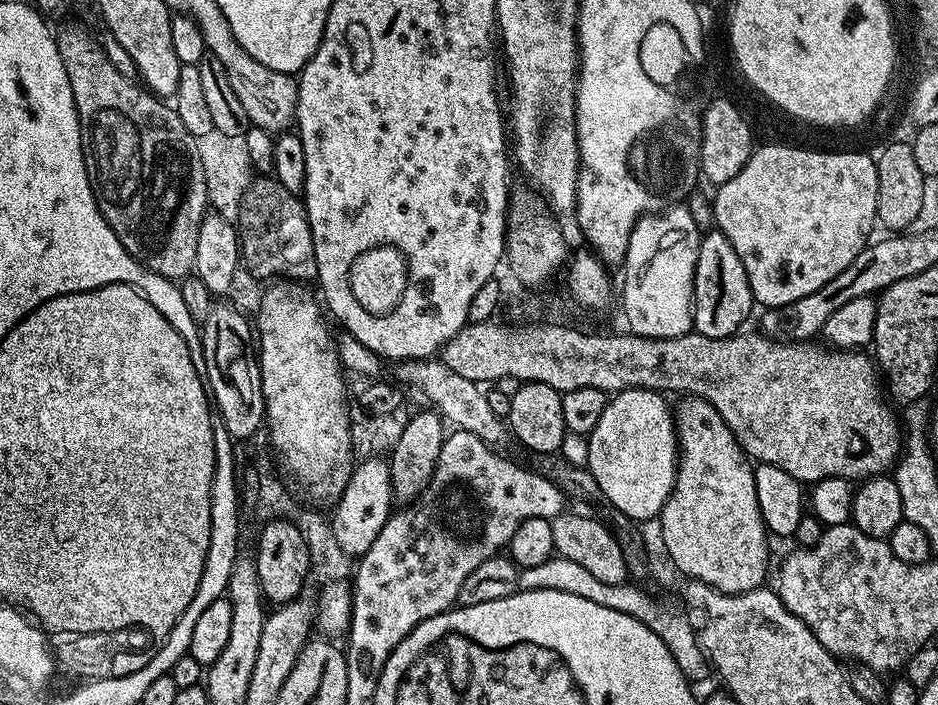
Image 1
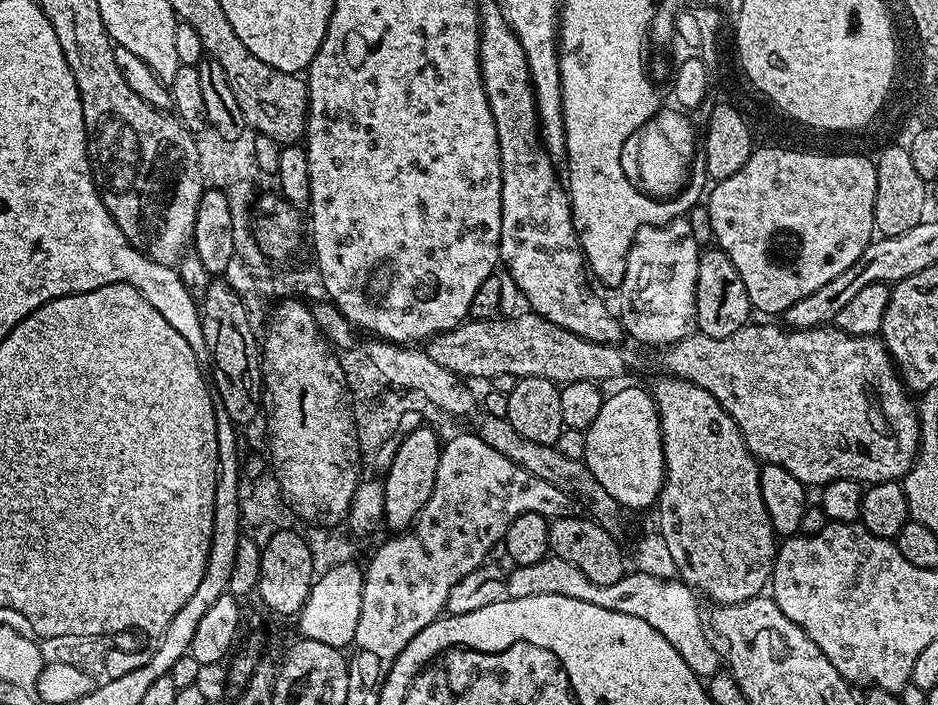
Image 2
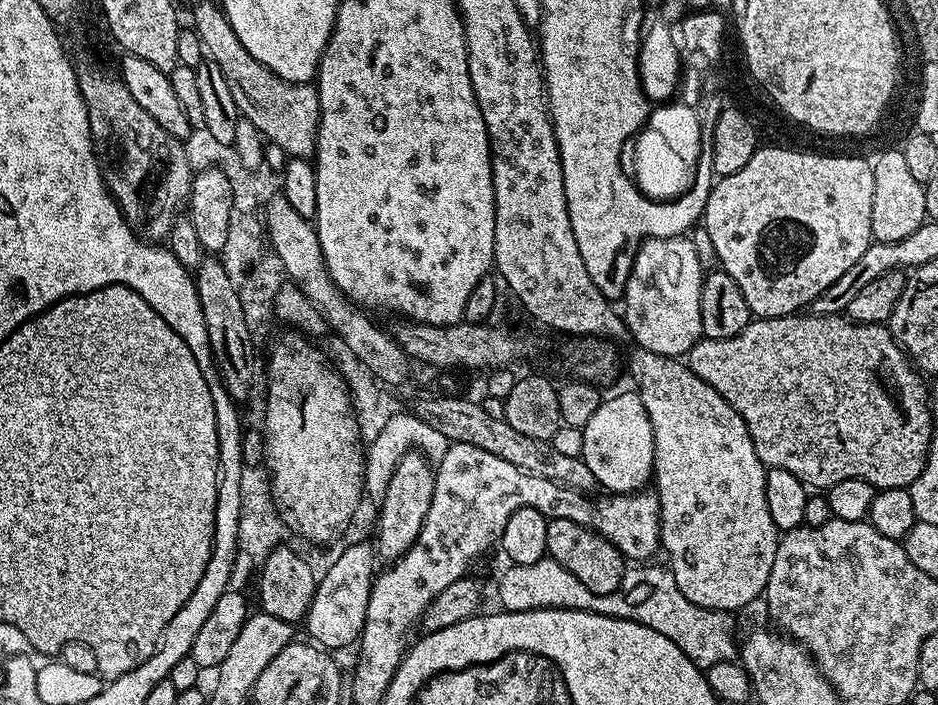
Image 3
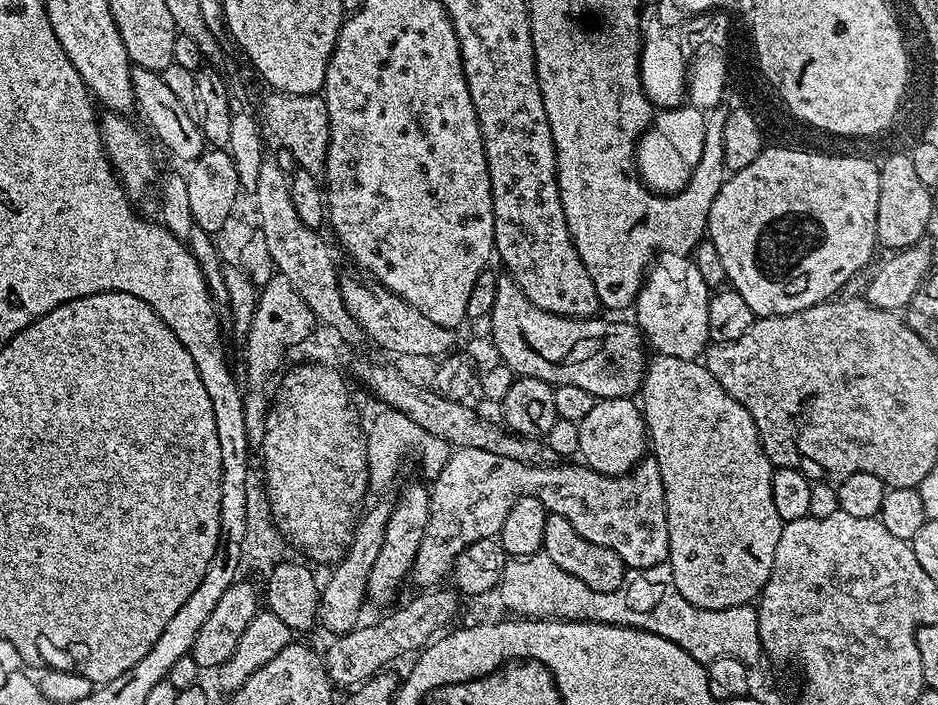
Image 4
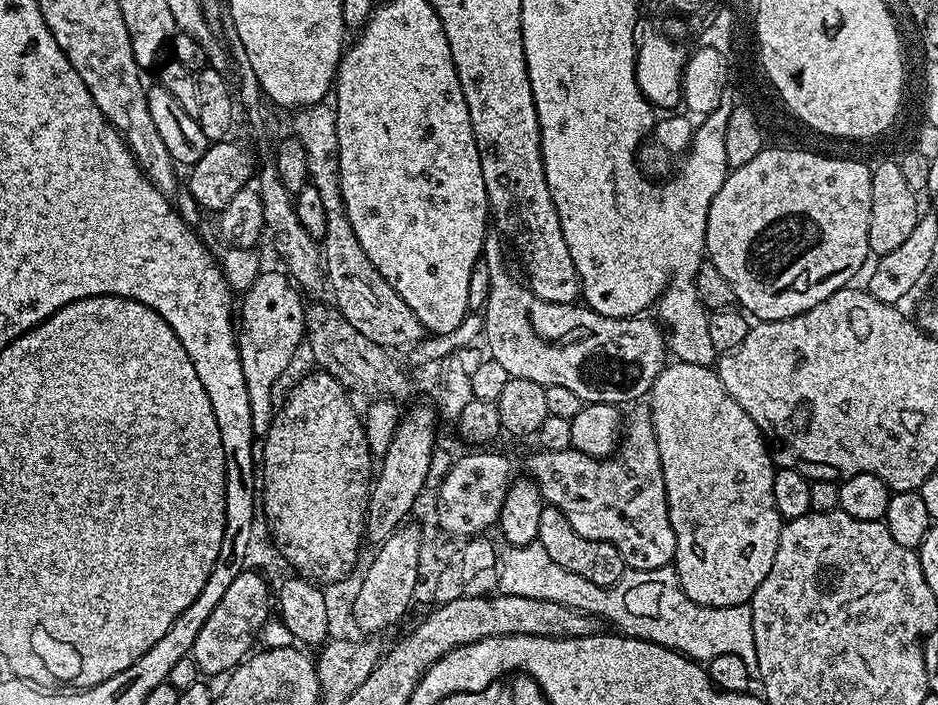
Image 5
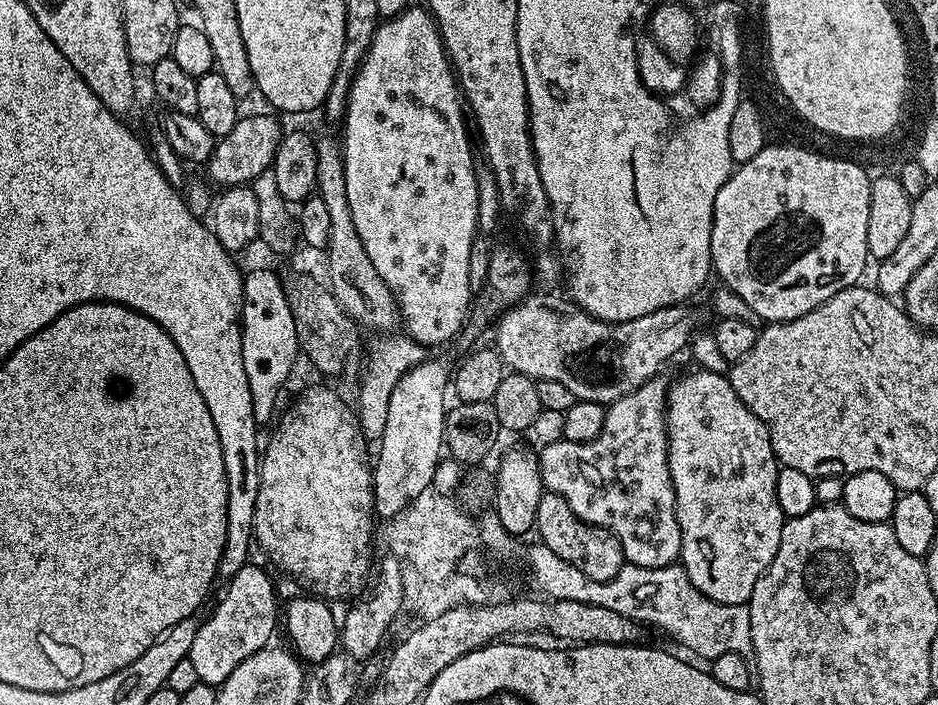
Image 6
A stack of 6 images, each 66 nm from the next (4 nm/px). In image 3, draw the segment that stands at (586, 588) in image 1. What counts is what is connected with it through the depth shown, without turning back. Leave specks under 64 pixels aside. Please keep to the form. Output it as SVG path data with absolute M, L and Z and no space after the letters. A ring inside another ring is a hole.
M550 558L536 564L512 564L498 584L499 607L506 612L569 608L633 620L642 626L650 626L650 630L658 630L658 634L666 634L666 638L670 638L670 642L674 642L674 646L678 646L678 650L682 650L682 654L702 670L719 660L733 659L738 652L738 640L732 637L733 617L690 602L690 598L678 590L678 582L674 582L674 574L667 567L648 567L652 566L629 567L618 590L610 594L594 594L594 590L586 590L586 586L577 584L574 574L570 574L566 566L558 566L558 562Z

